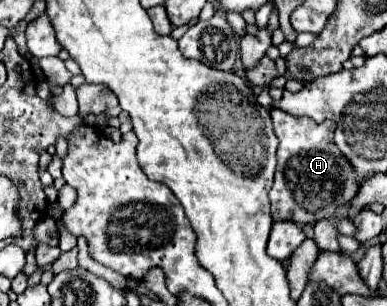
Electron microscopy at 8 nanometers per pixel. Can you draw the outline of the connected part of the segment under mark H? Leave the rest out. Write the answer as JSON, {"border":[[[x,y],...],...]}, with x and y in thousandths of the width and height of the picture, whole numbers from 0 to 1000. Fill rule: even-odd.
{"border":[[[700,356],[700,389],[705,389],[705,428],[721,454],[716,559],[711,559],[705,611],[695,624],[705,722],[757,716],[762,729],[798,729],[804,709],[814,709],[819,722],[860,703],[860,690],[881,663],[897,663],[912,644],[912,611],[922,611],[922,572],[902,559],[902,533],[891,533],[891,520],[881,520],[871,487],[860,480],[860,402],[850,395],[814,402],[798,382],[757,382],[726,356]]]}

